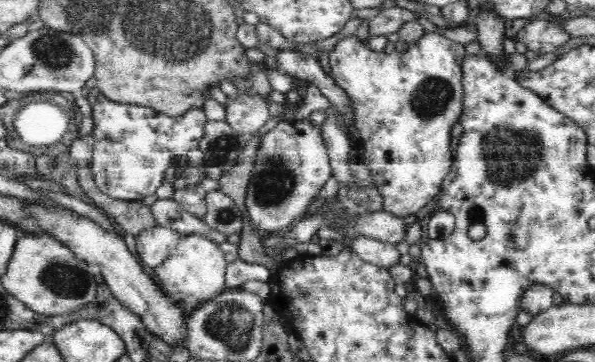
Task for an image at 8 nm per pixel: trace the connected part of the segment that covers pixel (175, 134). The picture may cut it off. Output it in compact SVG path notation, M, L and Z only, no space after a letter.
M111 100L91 106L93 114L93 158L89 168L96 187L121 201L139 201L155 193L163 184L165 170L175 160L198 147L208 119L203 110L193 109L173 117L149 107L117 103Z

